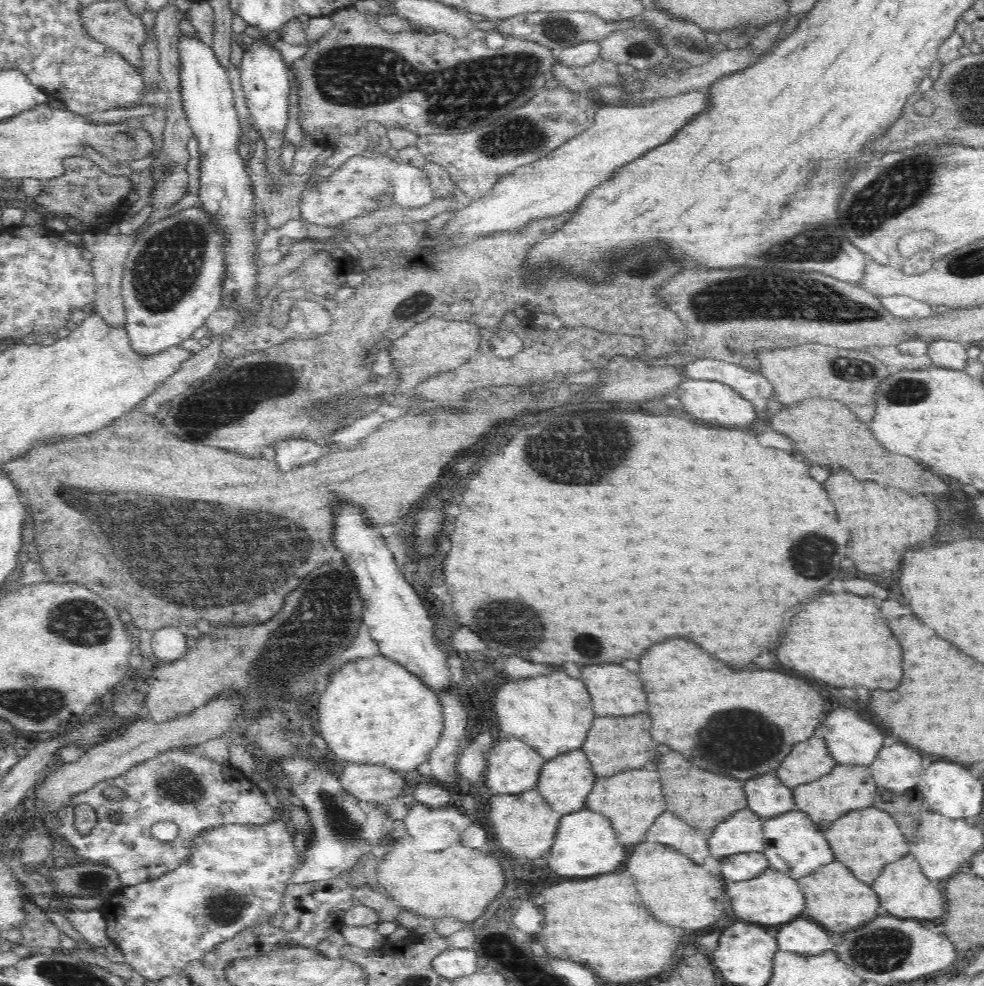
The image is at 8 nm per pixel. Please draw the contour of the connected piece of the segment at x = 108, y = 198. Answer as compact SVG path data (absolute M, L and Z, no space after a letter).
M68 156L64 160L64 166L66 174L62 178L44 180L42 194L34 201L48 212L54 212L54 218L77 218L86 229L90 226L115 229L123 217L123 202L134 188L132 181L126 176L115 177L104 173L98 165L86 160L85 156Z

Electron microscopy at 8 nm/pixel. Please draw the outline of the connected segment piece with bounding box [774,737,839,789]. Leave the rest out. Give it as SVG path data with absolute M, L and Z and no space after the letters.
M810 737L806 742L796 744L792 754L786 756L774 772L782 784L793 789L832 772L838 763L830 756L822 737Z

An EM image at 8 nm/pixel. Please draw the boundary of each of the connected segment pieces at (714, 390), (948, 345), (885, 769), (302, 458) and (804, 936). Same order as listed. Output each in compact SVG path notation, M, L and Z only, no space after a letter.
M686 379L673 388L668 395L673 395L680 401L679 410L686 410L692 416L706 420L710 424L720 424L720 426L746 426L756 420L754 406L744 399L731 386L715 380L692 380Z
M930 340L927 345L927 355L934 367L944 367L962 371L968 360L966 345L949 340Z
M894 744L883 746L876 760L868 767L878 786L901 793L919 784L923 776L920 762L922 756L916 750L904 744Z
M292 438L292 440L282 440L274 444L274 458L278 469L282 472L290 472L294 468L304 464L312 463L322 456L322 443L314 440L302 440L301 438Z
M800 918L790 924L784 924L775 937L780 951L796 954L814 956L834 948L834 942L824 928Z

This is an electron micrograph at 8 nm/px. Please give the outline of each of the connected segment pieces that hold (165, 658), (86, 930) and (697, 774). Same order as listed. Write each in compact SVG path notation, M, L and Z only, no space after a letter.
M164 626L151 638L151 647L159 664L172 662L186 655L186 638L173 626Z
M102 909L90 911L71 910L66 913L66 920L70 922L76 932L79 932L87 944L94 947L106 947L112 944L108 939L107 923Z
M678 752L664 754L658 760L658 768L660 768L664 796L668 802L668 812L680 816L682 820L692 824L700 832L708 832L706 838L710 838L714 828L732 813L748 809L748 801L744 790L742 790L742 786L744 786L742 782L728 778L728 776L718 776L718 774L706 772L702 768L696 768L696 766L688 764L688 760L684 760Z

